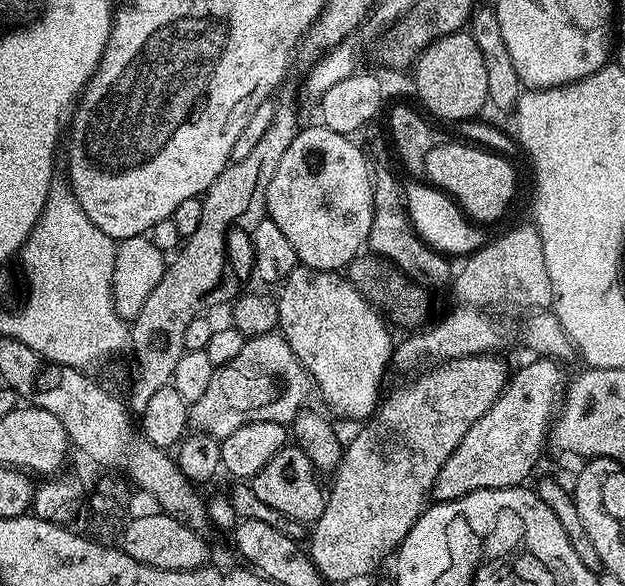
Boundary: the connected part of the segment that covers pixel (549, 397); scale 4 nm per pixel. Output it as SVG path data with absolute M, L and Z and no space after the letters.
M545 358L531 361L507 379L506 388L488 414L472 422L472 430L460 438L460 446L456 446L448 462L440 466L432 493L435 501L458 500L475 490L517 488L529 481L526 479L537 466L542 447L547 447L550 425L566 395L568 383L559 361Z

